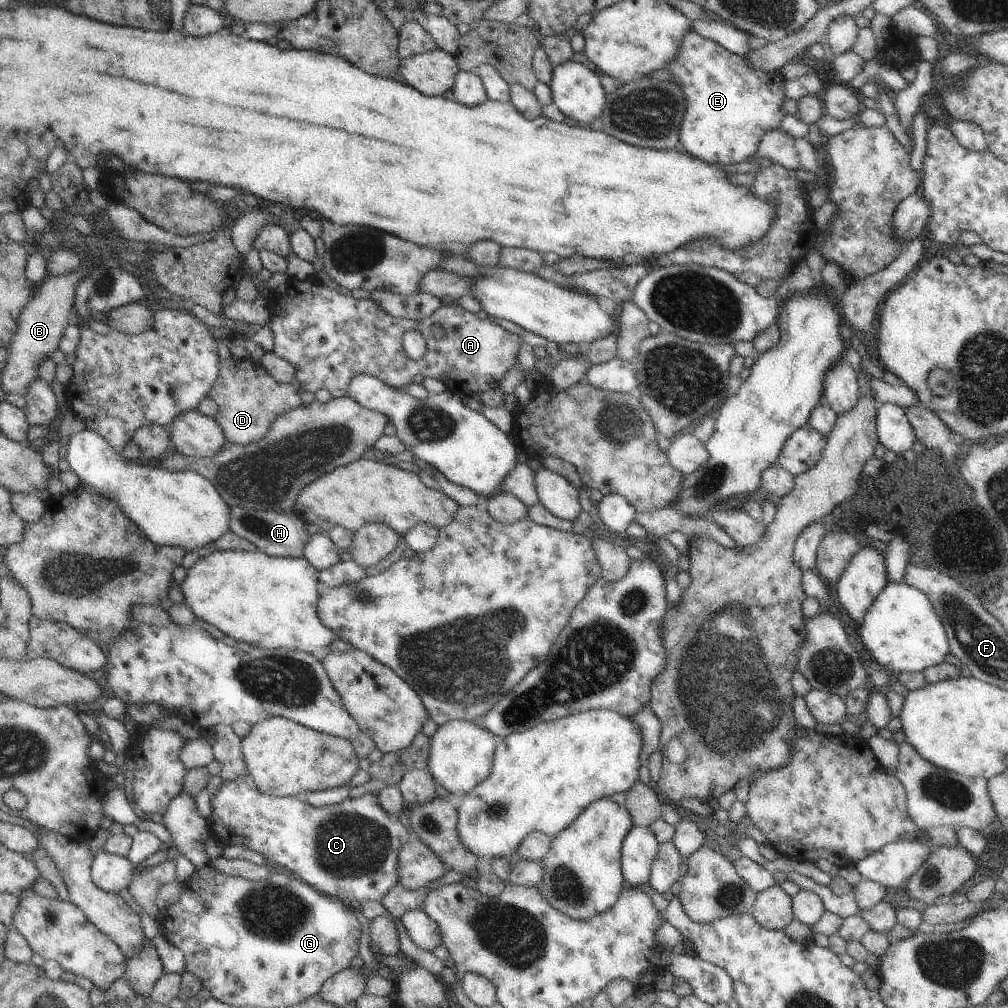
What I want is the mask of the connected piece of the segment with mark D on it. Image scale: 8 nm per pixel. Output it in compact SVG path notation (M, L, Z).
M220 358L219 361L218 379L207 397L213 399L219 408L219 414L215 417L216 423L222 428L224 437L231 444L247 446L263 440L279 417L303 404L296 383L281 384L276 382L260 362L250 358L242 360L230 358L223 361Z

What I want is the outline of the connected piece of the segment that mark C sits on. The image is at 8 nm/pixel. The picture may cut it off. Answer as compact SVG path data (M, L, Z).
M249 773L232 782L219 782L212 796L211 836L223 847L236 844L259 852L266 859L298 874L318 892L339 898L343 903L382 901L399 882L399 851L414 838L398 816L384 811L376 794L346 798L340 804L314 808L302 797L273 797L258 790Z

